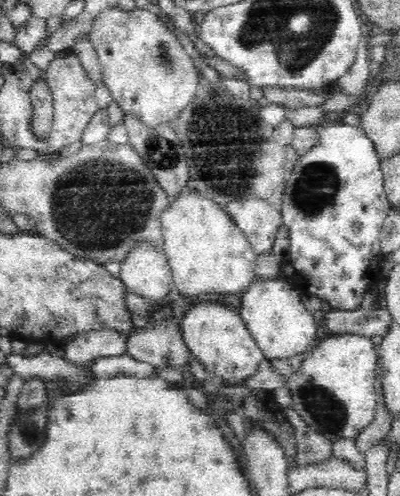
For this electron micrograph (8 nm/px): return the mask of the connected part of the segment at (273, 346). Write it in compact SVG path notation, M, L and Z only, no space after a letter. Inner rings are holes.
M280 278L252 282L242 293L240 313L243 322L264 358L287 359L306 354L313 347L317 323L301 302L300 292L288 280Z

